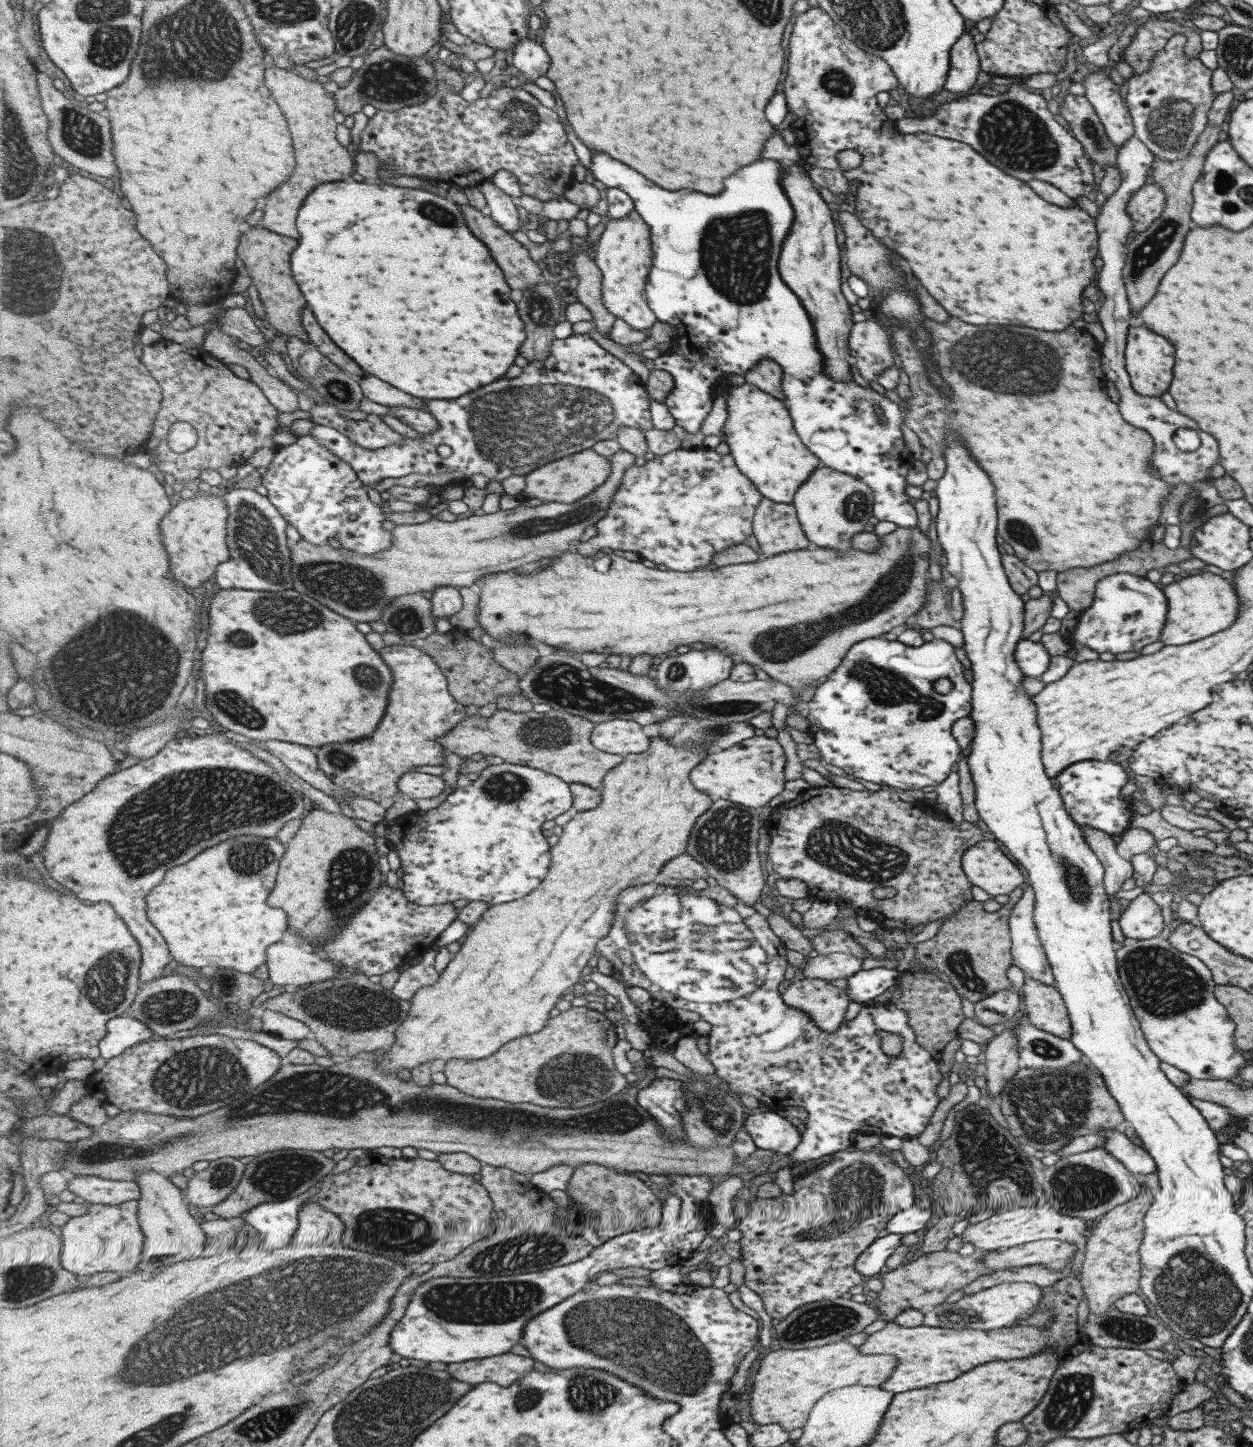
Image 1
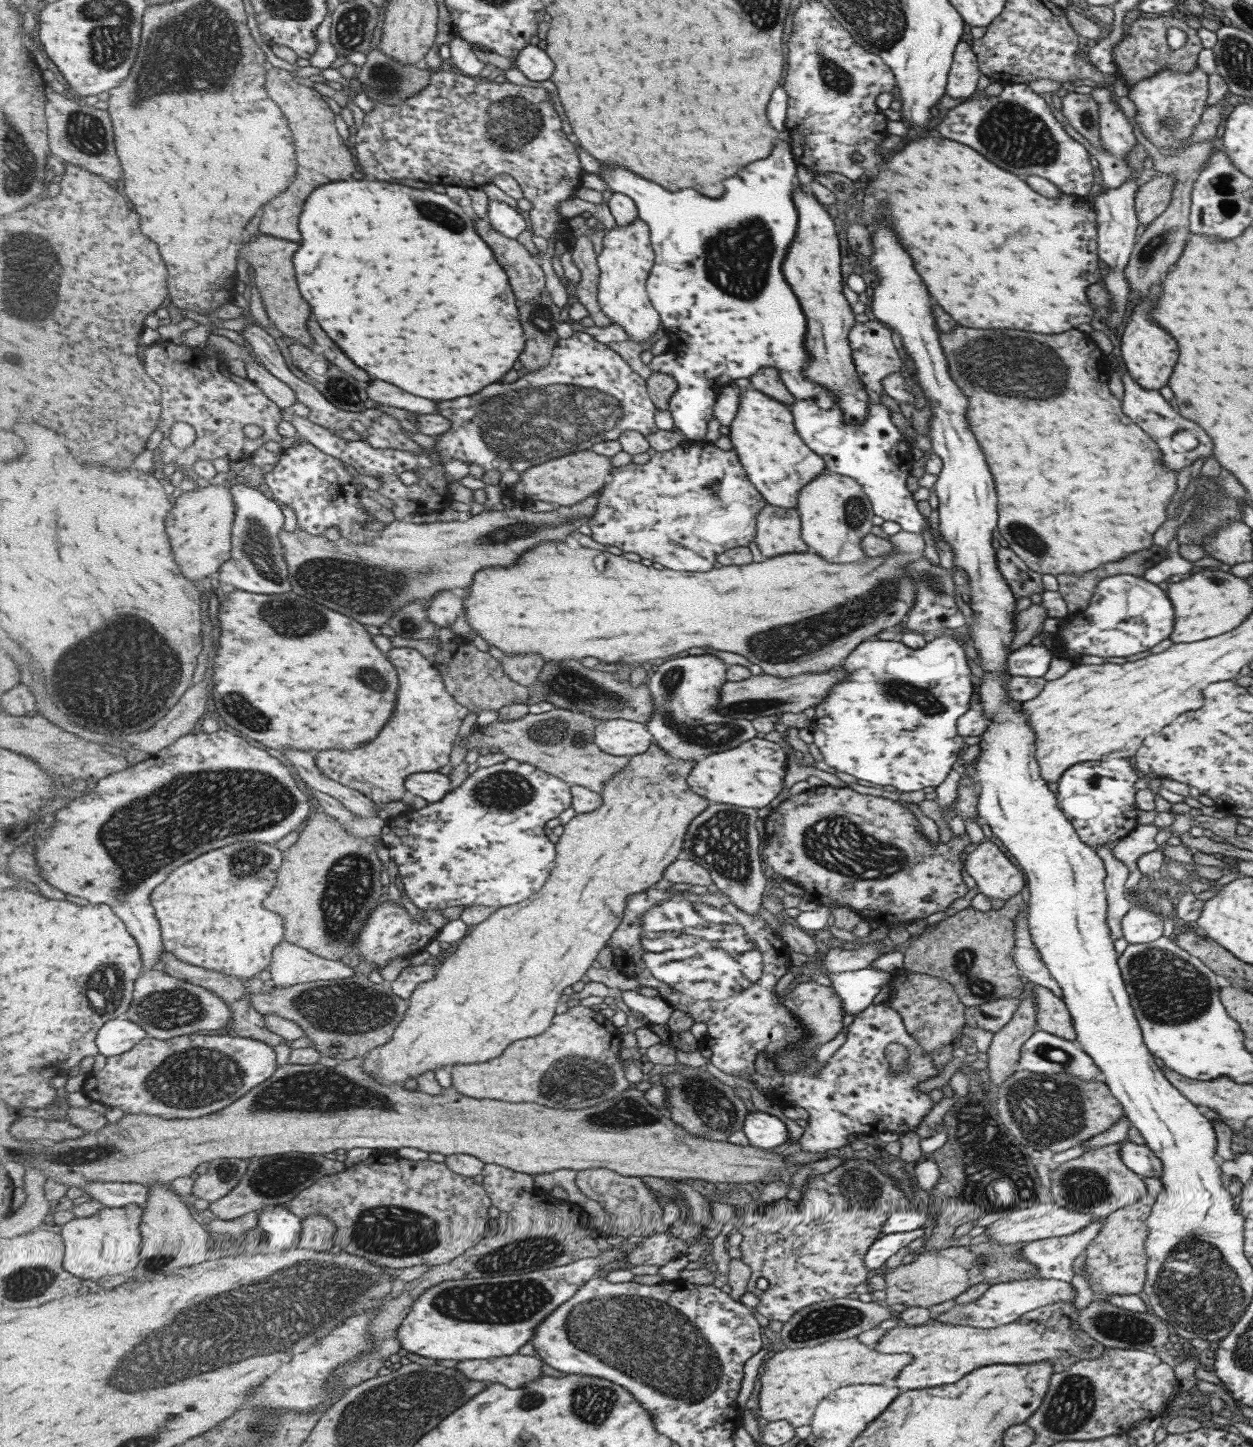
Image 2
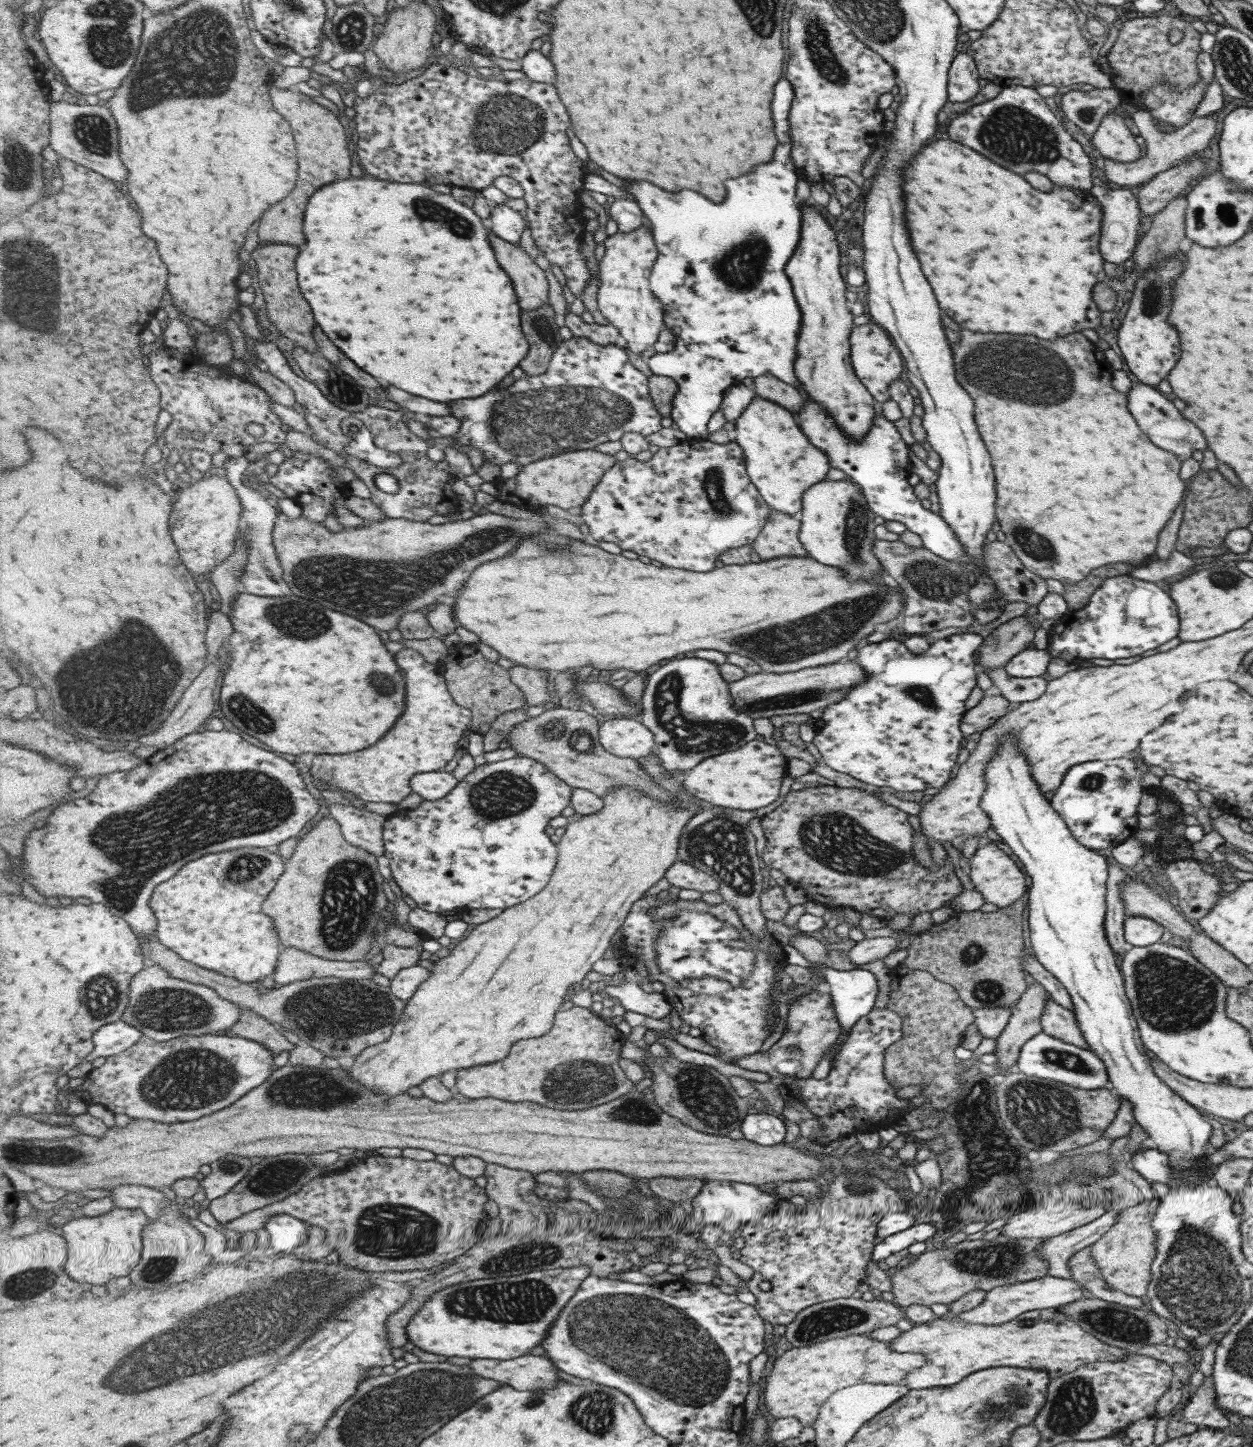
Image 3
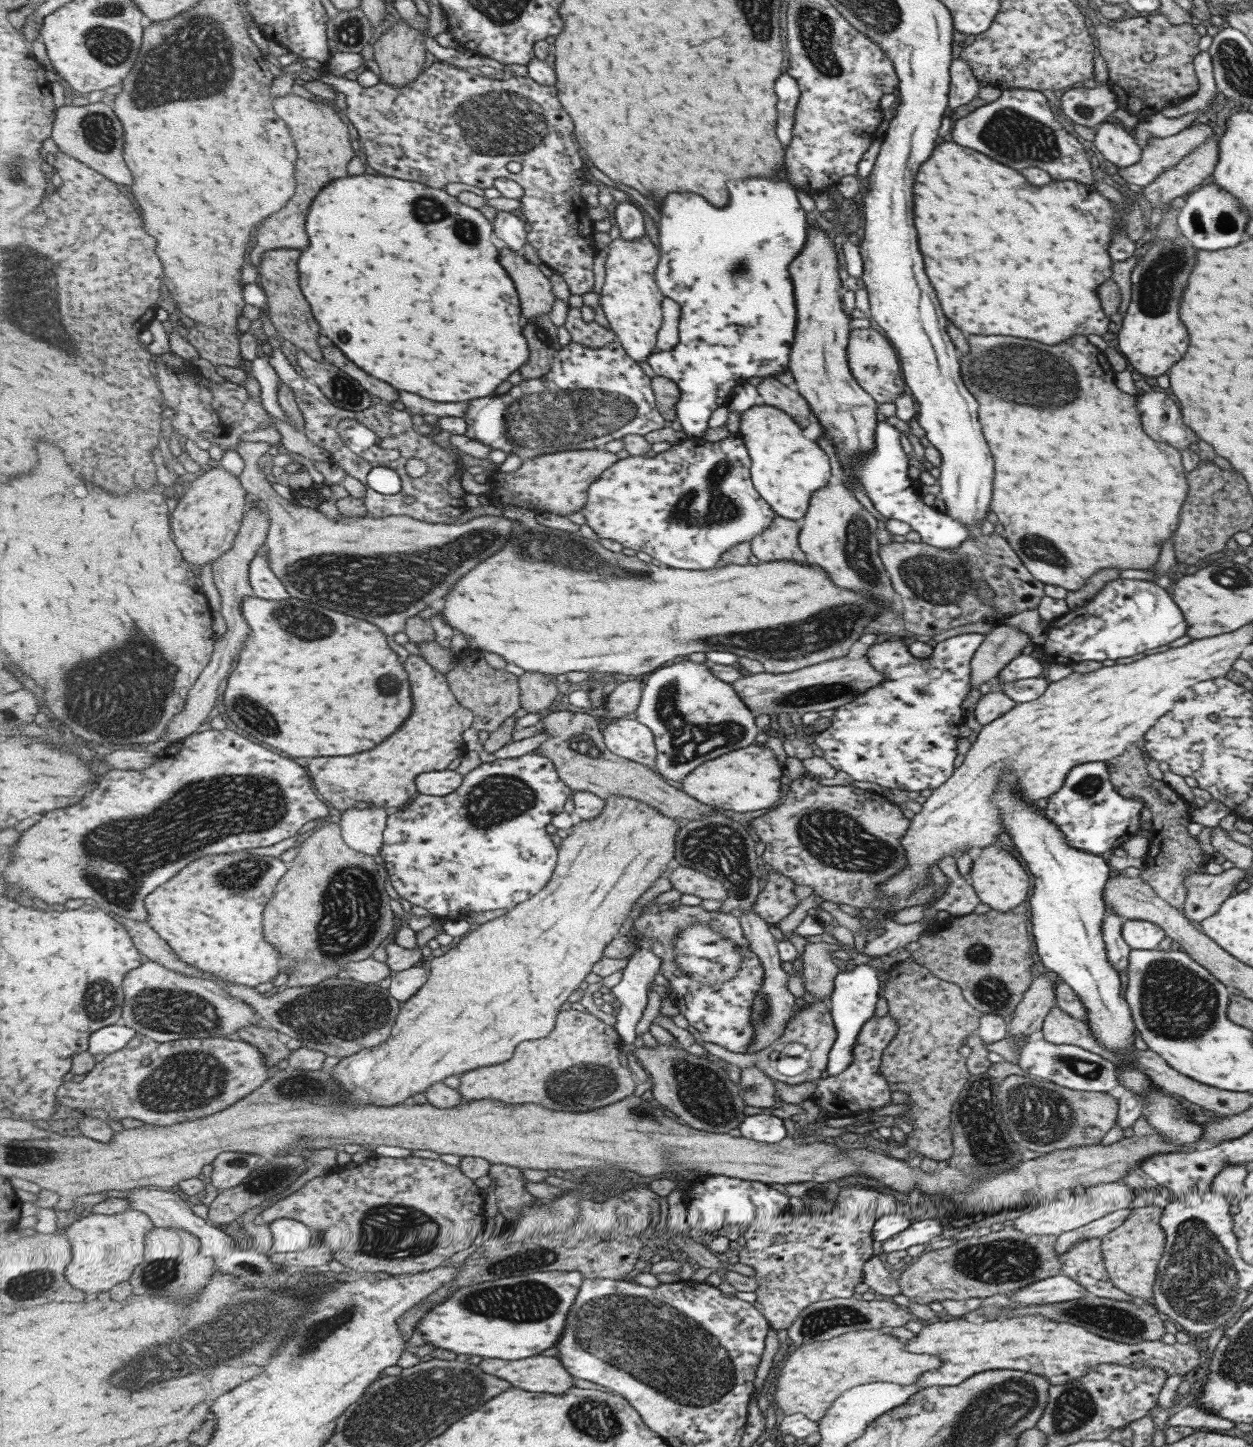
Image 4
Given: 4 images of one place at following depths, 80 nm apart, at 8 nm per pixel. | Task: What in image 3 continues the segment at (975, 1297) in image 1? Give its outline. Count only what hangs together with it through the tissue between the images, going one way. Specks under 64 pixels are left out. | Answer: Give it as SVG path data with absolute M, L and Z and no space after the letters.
M1047 1275L1027 1282L1004 1284L988 1290L984 1293L983 1301L971 1310L957 1313L956 1318L969 1324L1003 1324L1027 1311L1048 1308L1057 1309L1059 1306L1079 1300L1082 1298L1079 1287L1079 1284L1071 1280L1071 1278L1053 1278Z

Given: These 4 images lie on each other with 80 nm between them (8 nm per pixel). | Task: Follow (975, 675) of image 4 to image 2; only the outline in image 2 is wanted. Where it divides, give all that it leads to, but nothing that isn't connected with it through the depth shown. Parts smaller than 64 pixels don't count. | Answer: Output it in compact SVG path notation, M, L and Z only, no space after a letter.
M1031 604L1013 616L1013 639L1009 644L1008 654L1021 646L1027 646L1030 640L1042 632L1043 621L1046 618L1041 604Z

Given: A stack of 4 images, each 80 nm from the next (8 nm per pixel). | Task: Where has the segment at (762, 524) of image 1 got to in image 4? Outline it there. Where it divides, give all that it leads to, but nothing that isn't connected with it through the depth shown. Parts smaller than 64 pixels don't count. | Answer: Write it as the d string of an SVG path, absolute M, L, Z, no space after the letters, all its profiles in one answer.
M775 516L761 534L752 540L752 551L761 562L795 561L805 564L806 555L798 544L801 525L783 517Z

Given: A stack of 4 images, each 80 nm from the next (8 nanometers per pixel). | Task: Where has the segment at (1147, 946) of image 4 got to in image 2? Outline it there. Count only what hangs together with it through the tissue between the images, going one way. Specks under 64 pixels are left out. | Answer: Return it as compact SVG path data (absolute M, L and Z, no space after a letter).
M1131 903L1120 920L1120 927L1128 944L1148 943L1161 936L1162 918L1147 905Z

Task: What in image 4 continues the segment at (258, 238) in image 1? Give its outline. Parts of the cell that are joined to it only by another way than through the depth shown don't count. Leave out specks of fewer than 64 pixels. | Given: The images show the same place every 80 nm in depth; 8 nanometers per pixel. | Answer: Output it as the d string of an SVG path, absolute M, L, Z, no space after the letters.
M271 250L263 254L261 260L261 286L267 290L269 316L281 336L297 349L303 349L315 360L325 361L323 351L317 338L319 338L319 324L313 318L311 304L305 300L301 288L299 288L299 258L301 250Z

